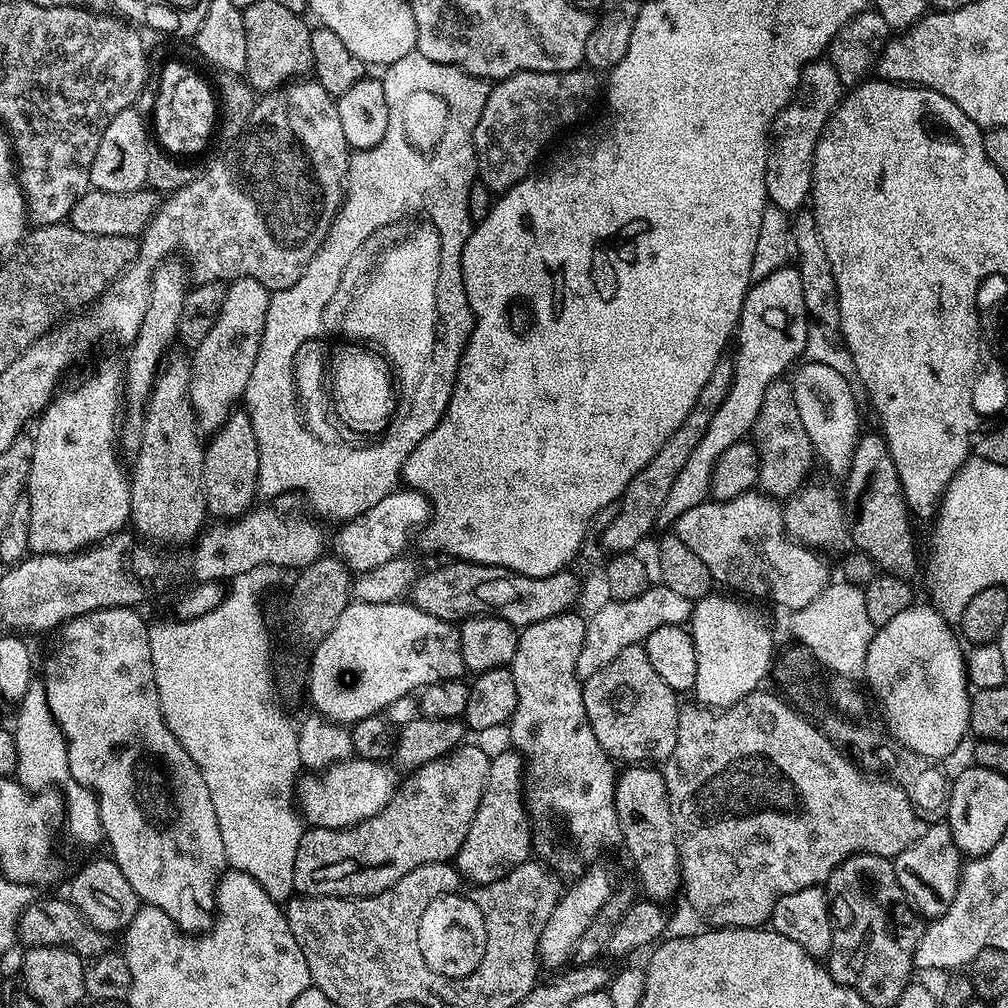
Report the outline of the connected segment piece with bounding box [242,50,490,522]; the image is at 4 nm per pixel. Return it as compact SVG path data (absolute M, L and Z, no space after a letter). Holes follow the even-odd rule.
M419 50L406 54L406 58L398 58L398 62L387 65L383 72L382 79L388 107L386 134L374 147L351 153L348 162L348 179L340 210L333 218L324 241L328 244L328 248L354 248L351 277L353 275L360 280L359 282L366 282L379 273L388 256L392 256L396 249L413 241L417 233L425 229L431 229L436 233L436 278L432 296L439 295L442 342L435 346L435 359L431 363L430 374L424 376L422 388L416 392L416 400L412 400L412 412L408 412L407 418L400 420L400 424L396 424L396 416L400 416L400 404L404 404L404 392L400 392L400 367L397 367L396 361L390 355L382 351L392 406L390 406L390 412L386 414L384 424L374 430L358 428L340 414L336 404L336 382L332 374L332 392L328 392L328 384L322 384L322 398L324 398L322 414L320 410L316 412L316 404L314 404L314 408L312 406L308 408L306 417L312 420L312 428L323 426L327 429L324 433L325 440L328 440L328 444L336 444L336 448L340 448L340 453L332 453L320 448L314 440L311 440L311 436L305 436L294 418L294 412L297 410L297 394L296 383L293 380L292 360L298 353L298 346L302 346L302 342L307 340L316 340L318 336L316 332L320 332L322 328L322 325L316 321L316 264L308 264L302 278L298 278L294 286L273 292L268 297L268 309L264 315L264 329L258 358L254 358L254 370L250 370L250 382L246 382L246 390L242 397L243 411L248 413L250 426L254 428L254 438L258 438L259 491L263 495L265 492L268 496L280 496L283 492L304 492L309 506L318 515L325 516L328 520L336 520L335 522L352 520L366 510L370 510L370 506L382 502L382 498L386 498L391 492L397 491L402 480L406 458L412 453L414 446L418 446L418 442L422 442L422 438L426 438L426 434L430 434L430 430L434 430L440 419L444 417L444 411L456 381L456 371L474 323L462 282L462 250L474 227L474 222L468 213L468 195L477 179L476 147L472 141L472 135L478 118L482 118L482 106L486 106L489 81L472 76L469 72L455 68L452 64L434 62L423 56ZM398 214L402 219L394 222L394 226L388 226L388 220Z

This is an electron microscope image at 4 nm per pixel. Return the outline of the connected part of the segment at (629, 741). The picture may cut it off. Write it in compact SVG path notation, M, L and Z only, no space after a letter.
M643 643L620 650L612 662L585 679L583 685L584 705L588 721L594 730L594 738L598 738L602 750L606 750L613 761L625 760L625 765L640 766L645 762L663 762L668 759L678 738L678 714L682 704L681 701L676 701L679 700L678 693L666 686L666 682L662 682L662 677L658 675L658 670L654 670Z

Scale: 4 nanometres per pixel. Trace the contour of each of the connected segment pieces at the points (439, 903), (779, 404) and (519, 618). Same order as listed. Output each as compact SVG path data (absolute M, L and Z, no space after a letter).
M460 888L450 896L440 890L436 892L434 902L426 908L424 920L418 924L417 937L418 947L432 976L440 976L444 984L464 984L464 980L472 980L472 976L480 972L488 955L486 910L478 900L468 898L466 902L464 896L460 896Z
M777 378L770 382L762 398L762 408L758 410L752 427L750 440L756 445L760 459L758 488L761 493L772 498L787 498L799 488L805 487L812 460L814 464L814 453L810 434L806 434L806 426L802 426L802 418L794 402L791 379Z
M448 562L445 568L436 568L433 572L417 575L416 583L410 588L410 600L418 610L430 614L439 620L463 622L470 616L495 614L506 622L517 626L527 626L542 622L542 618L554 618L569 611L577 603L581 581L572 570L555 572L549 576L523 576L511 572L509 568L495 568L493 564L473 564L471 562Z

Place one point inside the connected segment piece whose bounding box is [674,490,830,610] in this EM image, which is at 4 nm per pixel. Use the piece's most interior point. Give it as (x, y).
(742, 542)

